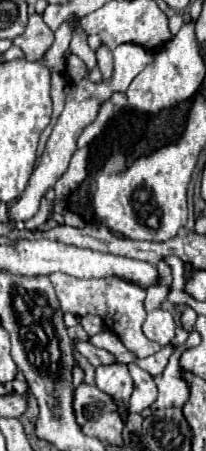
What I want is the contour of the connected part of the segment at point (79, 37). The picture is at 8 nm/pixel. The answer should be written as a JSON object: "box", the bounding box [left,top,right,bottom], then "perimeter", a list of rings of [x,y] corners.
{"box":[70,24,96,72],"perimeter":[[[80,24],[74,26],[74,34],[72,34],[72,42],[70,42],[70,50],[72,54],[76,54],[80,60],[84,60],[88,72],[96,66],[96,58],[94,58],[94,50],[90,50],[88,42],[86,42],[86,32],[80,28]]]}

